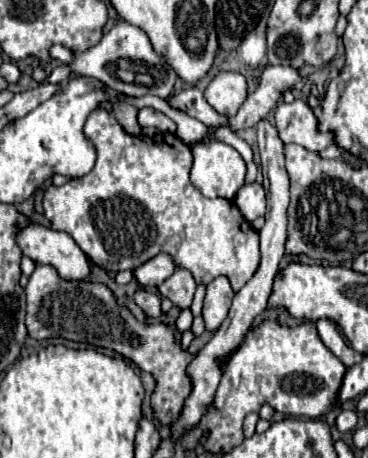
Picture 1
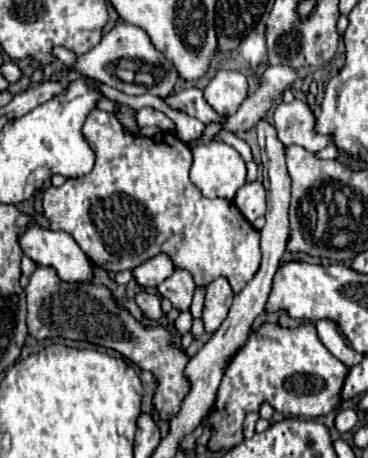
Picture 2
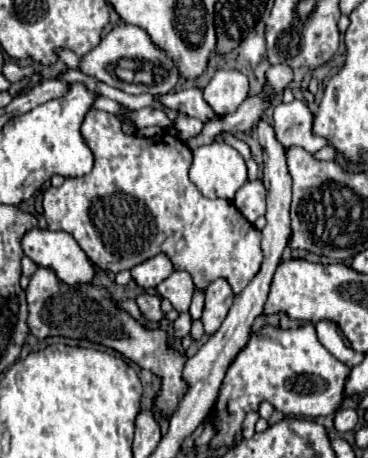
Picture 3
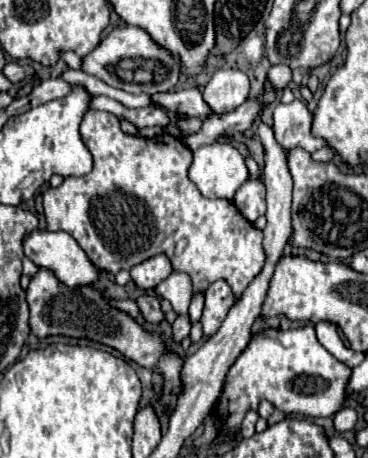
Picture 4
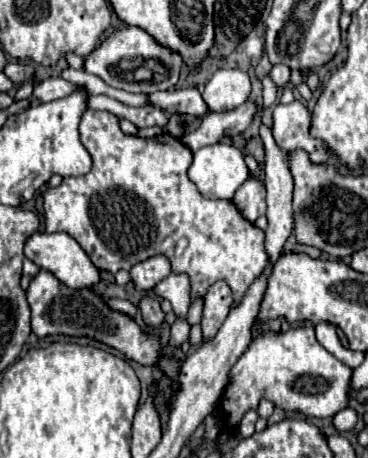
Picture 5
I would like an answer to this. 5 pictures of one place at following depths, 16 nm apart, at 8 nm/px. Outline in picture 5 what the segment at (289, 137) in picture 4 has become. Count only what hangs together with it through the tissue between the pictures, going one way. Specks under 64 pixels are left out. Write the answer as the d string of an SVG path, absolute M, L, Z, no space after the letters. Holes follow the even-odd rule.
M298 100L290 104L278 104L274 108L272 132L284 152L290 152L292 148L314 152L324 146L322 140L310 136L310 120L308 108Z

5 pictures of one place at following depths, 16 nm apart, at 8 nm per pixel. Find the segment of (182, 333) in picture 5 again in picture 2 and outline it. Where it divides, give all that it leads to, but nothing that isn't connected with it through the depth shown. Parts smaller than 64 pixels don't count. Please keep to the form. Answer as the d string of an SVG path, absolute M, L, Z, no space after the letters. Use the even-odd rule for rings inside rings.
M184 310L184 312L180 312L180 316L178 316L178 320L176 320L176 334L178 336L182 336L182 334L186 334L188 330L190 330L190 326L192 326L192 314L190 314L190 310Z

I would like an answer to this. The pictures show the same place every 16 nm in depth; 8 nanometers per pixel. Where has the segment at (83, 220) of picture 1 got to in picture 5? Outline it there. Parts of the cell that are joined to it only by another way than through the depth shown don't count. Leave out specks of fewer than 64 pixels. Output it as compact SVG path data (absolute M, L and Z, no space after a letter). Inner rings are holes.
M100 110L84 112L80 138L92 154L92 170L78 178L64 178L58 188L48 188L44 192L46 232L70 234L98 270L116 274L118 270L130 270L152 254L164 254L172 264L172 272L190 276L192 298L204 296L208 286L216 280L224 280L232 288L234 302L244 296L244 288L260 276L268 262L268 256L264 256L264 232L248 222L230 200L210 200L198 192L186 176L192 164L192 152L180 138L166 132L154 138L128 136L120 130L114 114Z

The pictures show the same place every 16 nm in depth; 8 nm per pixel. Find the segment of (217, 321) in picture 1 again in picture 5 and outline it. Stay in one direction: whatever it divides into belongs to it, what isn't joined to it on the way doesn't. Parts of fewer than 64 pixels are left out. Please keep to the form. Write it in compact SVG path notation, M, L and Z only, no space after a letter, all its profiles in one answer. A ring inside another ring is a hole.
M218 280L208 288L204 296L204 314L202 314L204 340L210 340L220 330L220 324L226 320L232 302L234 302L232 290L224 280Z

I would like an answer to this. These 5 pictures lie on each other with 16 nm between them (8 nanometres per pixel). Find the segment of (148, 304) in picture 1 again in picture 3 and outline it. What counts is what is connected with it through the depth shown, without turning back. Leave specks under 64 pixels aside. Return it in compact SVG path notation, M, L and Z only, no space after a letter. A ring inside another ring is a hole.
M138 294L136 296L136 304L140 306L144 318L152 320L152 322L158 322L160 318L164 318L162 310L160 310L160 298L156 294Z

